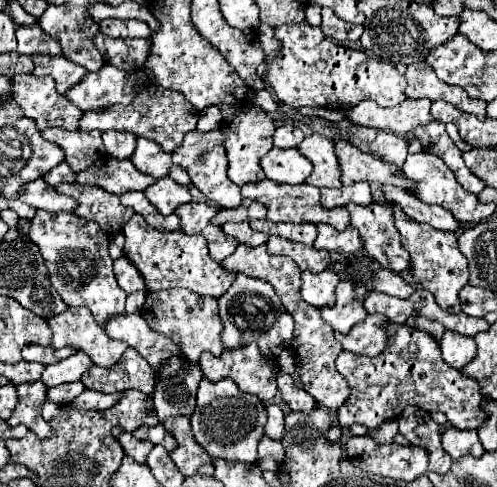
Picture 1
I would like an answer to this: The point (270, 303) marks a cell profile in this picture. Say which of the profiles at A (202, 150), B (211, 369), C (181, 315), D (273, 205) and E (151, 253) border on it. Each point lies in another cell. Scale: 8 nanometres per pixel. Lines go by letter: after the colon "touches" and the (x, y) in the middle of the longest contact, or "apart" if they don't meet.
A: apart
B: touches (258, 349)
C: touches (221, 322)
D: apart
E: touches (229, 287)

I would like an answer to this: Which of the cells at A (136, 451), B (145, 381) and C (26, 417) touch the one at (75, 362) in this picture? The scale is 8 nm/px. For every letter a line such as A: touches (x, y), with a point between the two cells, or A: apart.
A: apart
B: touches (85, 371)
C: touches (43, 384)

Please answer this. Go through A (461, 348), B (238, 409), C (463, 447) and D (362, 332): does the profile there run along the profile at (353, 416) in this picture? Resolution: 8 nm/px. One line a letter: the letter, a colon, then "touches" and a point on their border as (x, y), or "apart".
A: touches (445, 361)
B: apart
C: touches (462, 429)
D: touches (369, 355)

